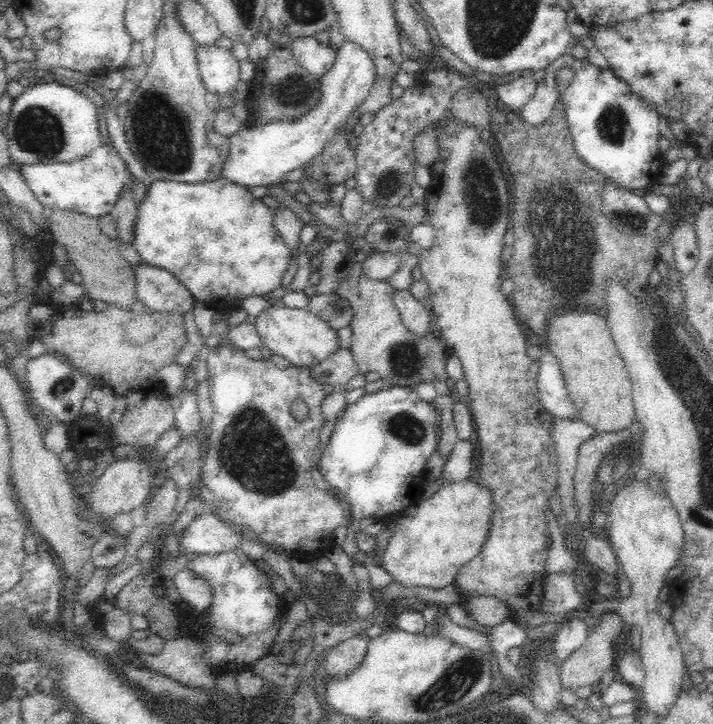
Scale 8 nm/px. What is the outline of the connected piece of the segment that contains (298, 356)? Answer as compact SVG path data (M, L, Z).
M277 304L264 310L252 323L263 346L272 350L274 354L284 356L294 366L315 367L340 348L339 330L331 328L328 322L306 309L287 308Z

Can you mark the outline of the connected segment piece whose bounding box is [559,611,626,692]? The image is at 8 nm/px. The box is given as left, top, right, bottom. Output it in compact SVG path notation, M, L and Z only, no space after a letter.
M605 611L602 613L592 630L589 631L584 644L575 650L561 662L559 667L559 677L561 687L567 687L574 692L576 688L585 686L587 684L596 686L596 682L606 670L614 668L614 644L619 642L623 636L623 631L626 630L624 619L617 612Z

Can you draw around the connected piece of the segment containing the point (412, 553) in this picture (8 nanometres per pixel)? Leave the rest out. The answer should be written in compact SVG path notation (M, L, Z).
M475 477L444 484L429 499L421 500L418 505L406 506L404 516L396 520L396 528L382 554L382 567L392 576L394 582L404 586L429 586L440 589L448 586L458 569L476 558L487 542L492 526L492 491L480 485Z

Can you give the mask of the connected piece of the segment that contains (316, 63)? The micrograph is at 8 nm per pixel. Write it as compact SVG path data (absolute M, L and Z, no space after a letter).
M314 35L294 37L291 44L294 59L316 79L321 80L336 59L335 49L321 44Z

